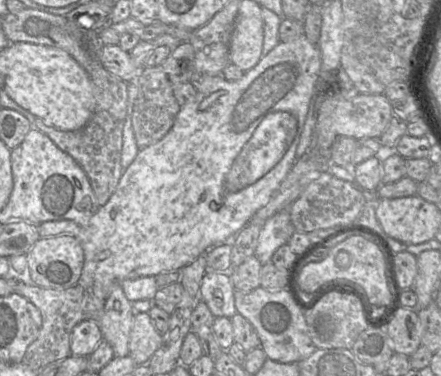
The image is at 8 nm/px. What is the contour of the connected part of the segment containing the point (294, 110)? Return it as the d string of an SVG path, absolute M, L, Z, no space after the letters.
M301 36L289 42L280 42L236 81L227 81L222 74L210 76L194 72L189 82L197 90L195 97L180 107L171 129L162 139L139 150L133 162L122 173L115 192L105 205L99 207L90 219L88 226L82 228L69 220L46 221L38 225L40 238L70 235L80 240L84 252L84 264L77 285L85 289L91 288L94 283L121 282L126 279L157 276L165 272L180 270L199 257L208 247L212 247L216 243L230 244L230 239L249 223L258 210L269 202L296 161L297 147L310 104L314 99L314 90L320 68L321 53L318 45L311 43L305 36Z

